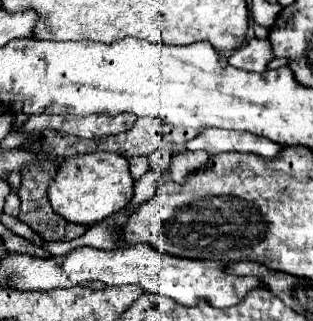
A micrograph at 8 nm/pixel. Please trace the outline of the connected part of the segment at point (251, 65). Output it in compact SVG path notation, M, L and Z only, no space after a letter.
M252 38L246 46L238 48L232 52L232 56L228 58L228 62L236 68L244 68L244 70L252 70L252 72L264 72L266 66L272 62L274 54L272 54L272 46L268 40L260 40L260 38Z

